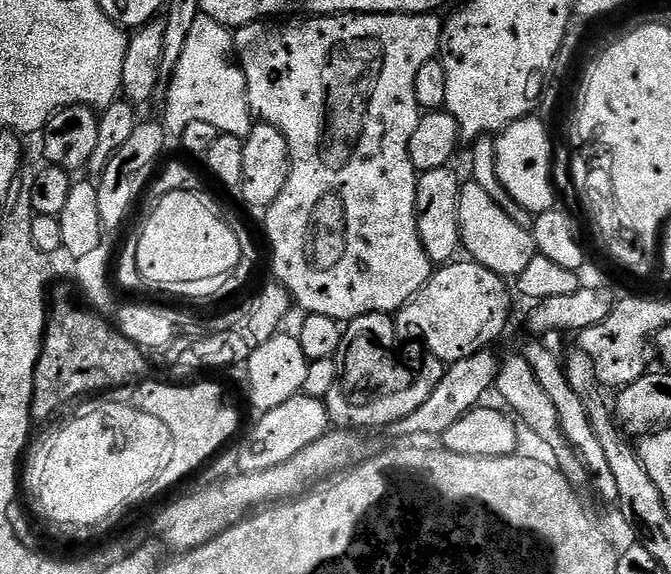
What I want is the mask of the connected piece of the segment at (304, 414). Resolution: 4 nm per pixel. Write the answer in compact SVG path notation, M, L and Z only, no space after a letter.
M297 394L286 402L275 404L263 413L265 416L248 432L248 437L240 444L240 468L249 472L270 470L270 466L278 466L298 450L306 450L310 442L318 442L330 430L328 406L324 400L313 396Z

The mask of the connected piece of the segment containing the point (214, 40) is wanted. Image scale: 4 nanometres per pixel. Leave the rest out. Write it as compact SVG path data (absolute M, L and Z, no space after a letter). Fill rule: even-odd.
M201 15L194 18L190 38L186 38L186 50L178 58L178 66L171 80L167 81L168 105L164 112L168 115L166 128L176 138L183 137L190 122L210 122L226 136L248 136L254 123L252 108L248 104L248 87L244 69L236 54L233 29L214 22L214 18Z

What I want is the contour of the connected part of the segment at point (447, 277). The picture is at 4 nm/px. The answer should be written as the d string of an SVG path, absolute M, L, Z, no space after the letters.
M449 262L443 266L437 267L433 271L432 276L424 283L424 288L419 292L418 295L413 296L399 312L395 313L394 319L396 322L396 333L404 342L420 342L422 341L423 347L427 348L428 351L433 352L439 360L443 360L445 365L453 364L458 362L462 358L470 358L475 354L475 352L485 351L492 343L499 338L504 332L504 327L508 324L508 315L512 312L512 296L513 293L510 291L508 293L508 288L506 285L505 277L494 274L486 266L477 264L475 262L467 262L468 264L460 264L461 262Z

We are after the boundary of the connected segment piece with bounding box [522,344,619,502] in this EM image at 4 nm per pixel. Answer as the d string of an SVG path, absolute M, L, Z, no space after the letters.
M540 344L526 345L522 349L522 355L534 370L534 378L538 378L542 390L546 390L546 394L550 394L550 402L554 402L554 406L558 410L560 429L564 431L564 437L568 439L572 449L576 451L576 455L579 456L584 467L588 469L591 487L596 487L596 492L602 499L616 502L619 498L617 483L614 482L609 463L606 462L606 453L602 450L598 438L594 436L594 431L591 429L590 420L586 414L586 407L567 380L565 365L562 363L561 357L558 358L554 353L547 352Z

